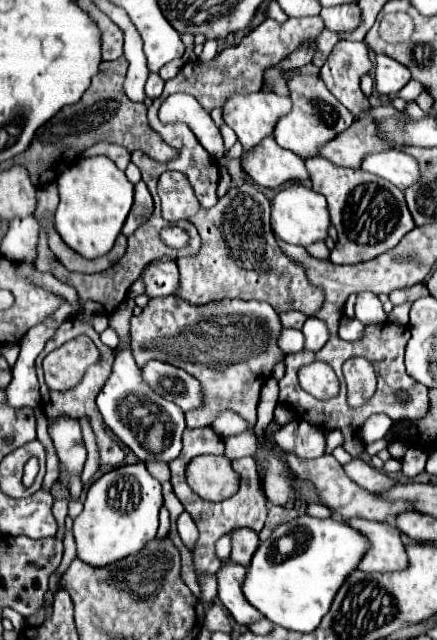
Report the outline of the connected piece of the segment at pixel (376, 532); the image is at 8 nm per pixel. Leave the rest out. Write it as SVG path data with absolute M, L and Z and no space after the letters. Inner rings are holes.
M362 518L348 520L350 526L362 530L372 542L370 554L360 562L360 570L364 572L400 572L408 568L408 554L402 542L400 530L386 522L372 522Z

